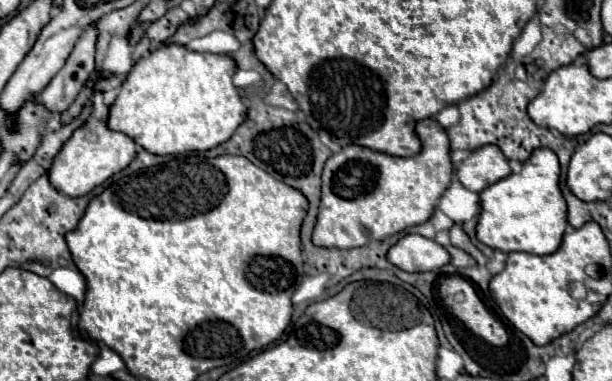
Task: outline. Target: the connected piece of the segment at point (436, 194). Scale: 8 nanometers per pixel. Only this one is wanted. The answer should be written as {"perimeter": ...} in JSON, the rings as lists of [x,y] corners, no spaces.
{"perimeter":[[[426,118],[416,124],[416,132],[422,140],[422,152],[412,158],[398,158],[386,152],[376,152],[358,144],[344,146],[338,154],[332,154],[322,174],[322,200],[318,222],[312,234],[312,242],[324,248],[360,248],[374,240],[384,240],[410,226],[430,220],[436,208],[436,200],[444,194],[452,180],[452,160],[446,130],[434,120]]]}

